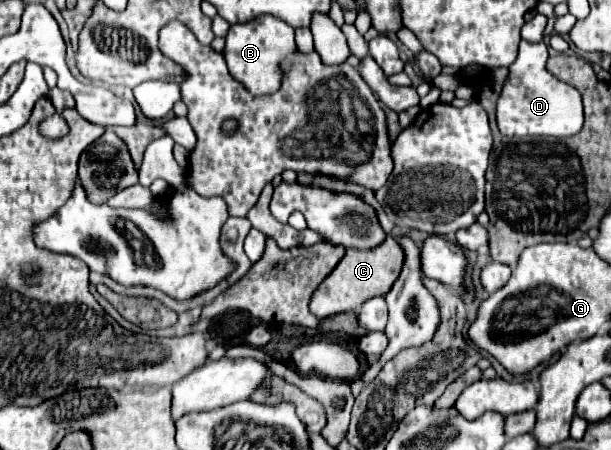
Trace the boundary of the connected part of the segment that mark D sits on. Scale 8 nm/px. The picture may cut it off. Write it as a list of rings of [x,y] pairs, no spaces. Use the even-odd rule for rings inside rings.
[[[526,40],[520,42],[518,58],[508,66],[508,78],[502,86],[498,104],[496,104],[496,120],[500,132],[509,138],[535,136],[574,136],[582,130],[584,114],[582,114],[582,98],[576,88],[560,82],[546,70],[548,46],[544,42],[530,44]]]

